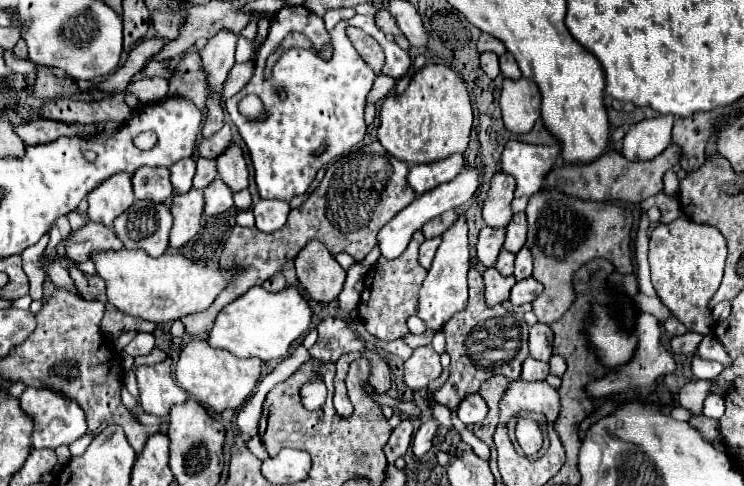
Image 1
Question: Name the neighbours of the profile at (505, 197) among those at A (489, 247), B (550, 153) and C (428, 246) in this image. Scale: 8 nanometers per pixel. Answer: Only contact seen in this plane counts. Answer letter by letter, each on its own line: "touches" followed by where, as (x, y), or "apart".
A: touches (494, 227)
B: touches (512, 177)
C: apart

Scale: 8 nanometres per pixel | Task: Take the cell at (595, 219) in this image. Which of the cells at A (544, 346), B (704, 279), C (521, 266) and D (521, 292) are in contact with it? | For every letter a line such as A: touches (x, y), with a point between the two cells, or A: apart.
A: touches (543, 323)
B: apart
C: touches (531, 258)
D: touches (541, 288)

